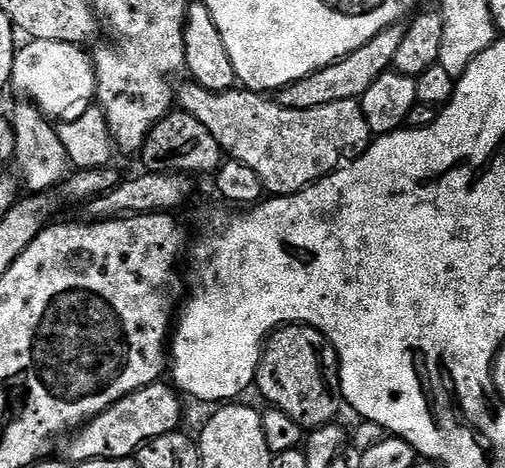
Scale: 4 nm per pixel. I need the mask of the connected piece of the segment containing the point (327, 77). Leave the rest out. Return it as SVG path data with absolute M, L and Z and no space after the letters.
M401 22L379 30L379 34L363 42L359 50L307 74L307 78L291 82L287 87L280 89L276 93L276 100L283 106L295 110L315 110L315 106L327 106L330 102L360 101L361 96L367 94L367 90L371 90L375 78L379 78L384 72L393 68L395 53L399 50L400 43L403 42L405 30L406 25Z

